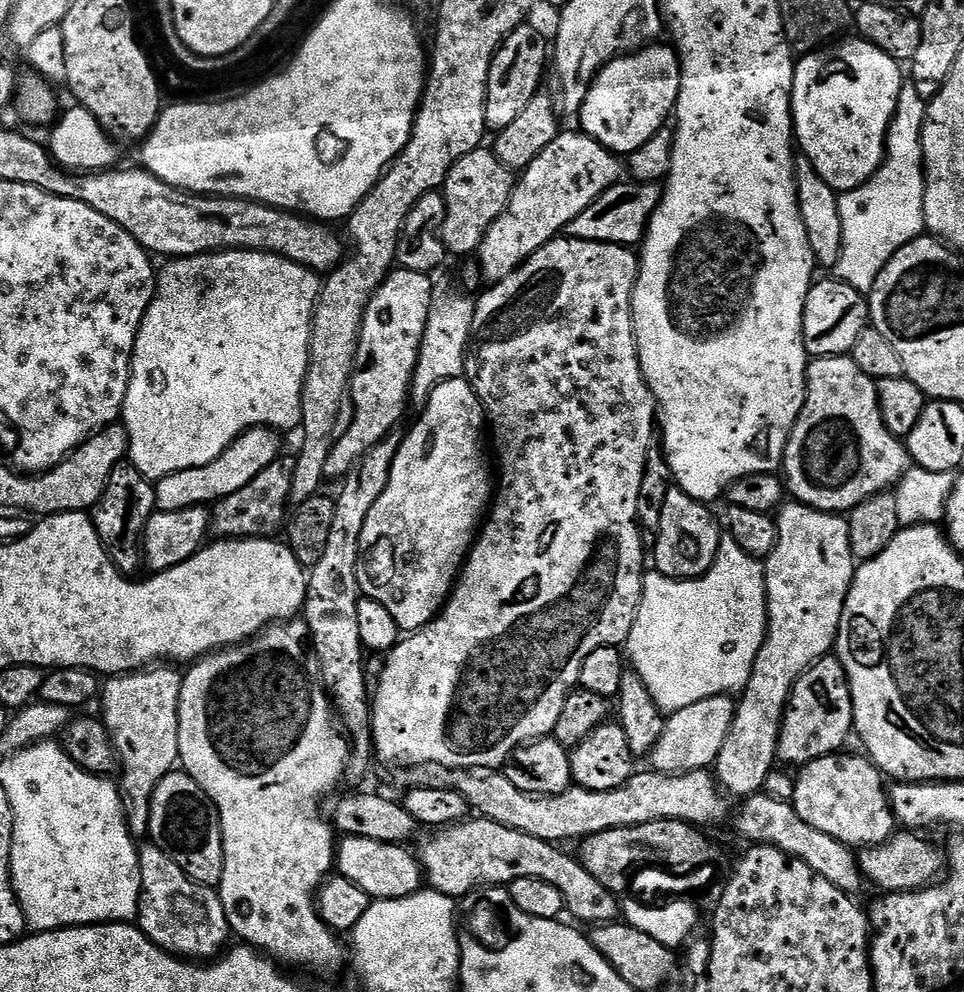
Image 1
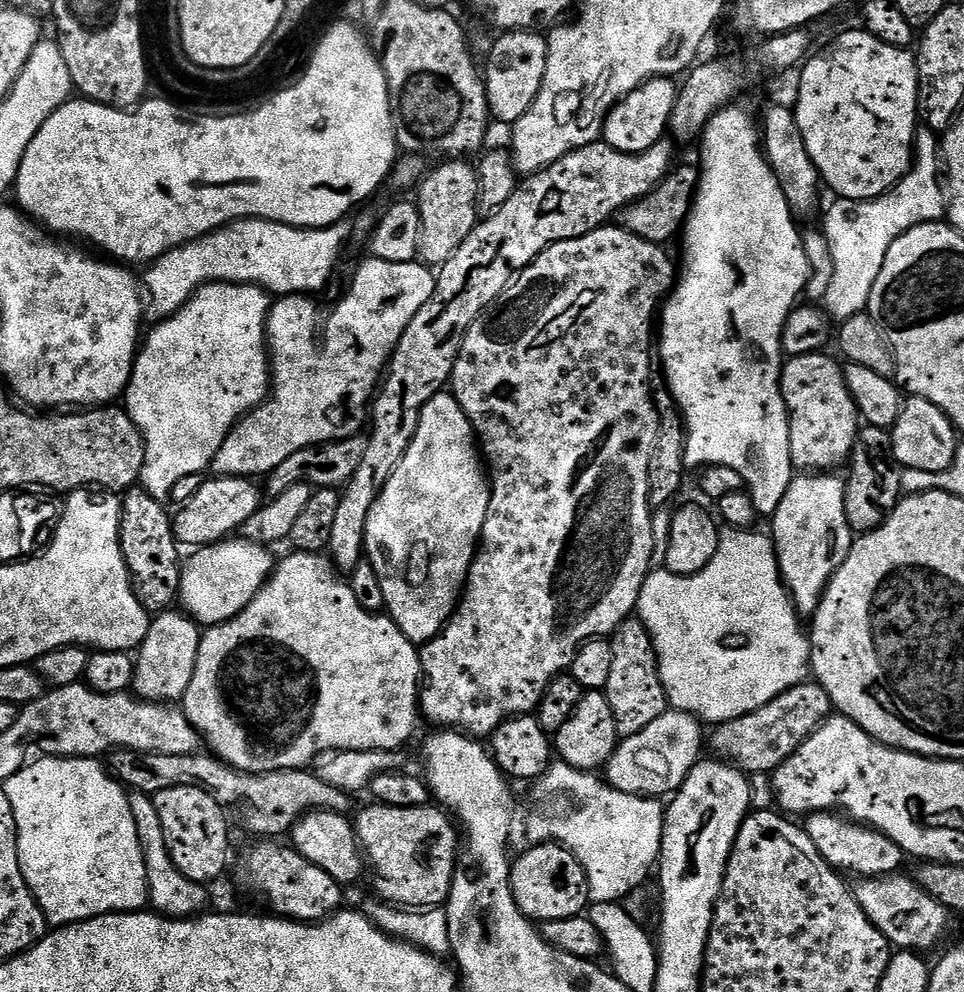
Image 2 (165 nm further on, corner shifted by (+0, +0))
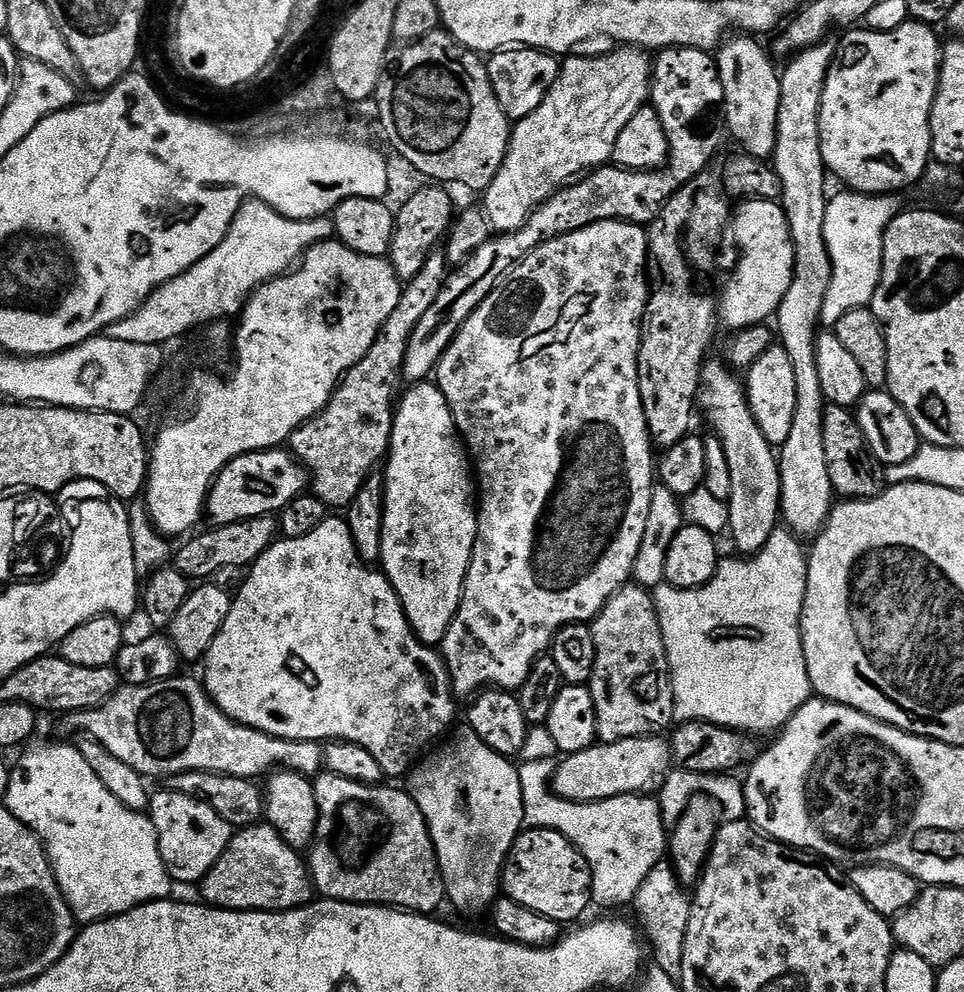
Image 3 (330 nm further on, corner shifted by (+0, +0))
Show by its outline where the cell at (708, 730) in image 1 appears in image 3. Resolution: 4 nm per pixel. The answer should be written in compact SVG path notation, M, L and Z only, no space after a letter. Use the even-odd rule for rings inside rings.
M663 735L639 736L613 744L597 742L586 750L565 755L557 763L550 784L563 799L594 803L618 795L655 793L673 768L672 745Z

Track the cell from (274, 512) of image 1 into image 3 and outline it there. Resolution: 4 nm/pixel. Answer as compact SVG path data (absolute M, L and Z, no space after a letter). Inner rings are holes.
M437 250L428 255L422 270L418 270L416 277L403 285L398 310L394 310L394 314L390 314L390 318L386 318L374 346L370 346L370 350L366 350L366 358L362 358L362 362L354 365L340 379L340 385L334 390L327 406L314 418L310 418L305 424L298 426L298 430L294 430L288 437L287 447L308 471L311 495L327 504L329 509L347 509L354 494L358 494L358 490L362 490L366 478L377 471L376 463L379 460L381 463L387 457L388 449L392 446L392 421L394 409L398 404L398 393L401 391L400 384L402 385L404 363L406 362L406 346L410 346L410 334L414 334L414 326L418 326L418 322L422 322L423 316L426 315L426 310L430 310L430 306L434 306L434 298L438 298L444 281L448 279L449 271L450 265L448 259L444 257L443 251Z

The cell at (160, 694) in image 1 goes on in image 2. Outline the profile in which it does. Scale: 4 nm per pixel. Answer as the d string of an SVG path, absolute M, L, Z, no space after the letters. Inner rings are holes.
M183 611L159 613L149 623L146 638L134 656L136 673L132 679L132 688L135 695L141 700L153 700L156 704L183 701L190 686L190 678L194 678L194 666L198 666L201 635L201 625Z

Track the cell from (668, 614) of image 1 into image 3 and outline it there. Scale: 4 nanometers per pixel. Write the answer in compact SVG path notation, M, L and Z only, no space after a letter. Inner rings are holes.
M661 484L653 487L650 514L647 515L646 531L633 572L633 579L639 587L654 590L656 613L668 655L672 693L676 699L676 716L681 721L705 720L707 724L735 728L745 734L775 733L783 729L788 719L813 695L800 633L808 585L808 556L802 552L801 541L787 527L777 526L774 534L770 534L770 542L751 558L740 558L737 564L725 559L716 565L714 578L710 578L708 584L697 588L676 588L664 582L666 554L685 521L715 536L721 535L722 531L725 533L729 522L727 501L716 498L703 488L685 497L684 518L680 504L679 497L668 487Z

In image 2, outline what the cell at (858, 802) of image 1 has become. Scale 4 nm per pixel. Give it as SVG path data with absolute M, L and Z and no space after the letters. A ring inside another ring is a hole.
M835 811L813 812L807 820L806 831L810 842L818 846L818 854L822 854L824 861L841 873L857 872L857 877L867 878L890 876L901 871L900 863L906 860L906 854L886 834L867 824L857 824L855 820Z

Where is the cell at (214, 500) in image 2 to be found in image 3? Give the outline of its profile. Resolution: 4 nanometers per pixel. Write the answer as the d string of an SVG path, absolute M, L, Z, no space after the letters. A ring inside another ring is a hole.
M283 447L278 448L267 448L264 452L247 452L246 454L242 454L238 458L234 458L230 461L226 467L221 470L221 472L216 475L216 479L212 481L212 488L208 492L208 502L206 505L206 516L207 519L212 519L211 523L215 525L217 528L221 528L222 526L230 526L234 522L242 522L243 520L253 520L254 518L258 518L259 516L270 516L273 514L279 514L283 512L284 507L291 502L294 497L301 495L309 487L310 477L308 471L304 469L301 465L300 461L296 459L295 456L292 455L291 451L285 450Z

